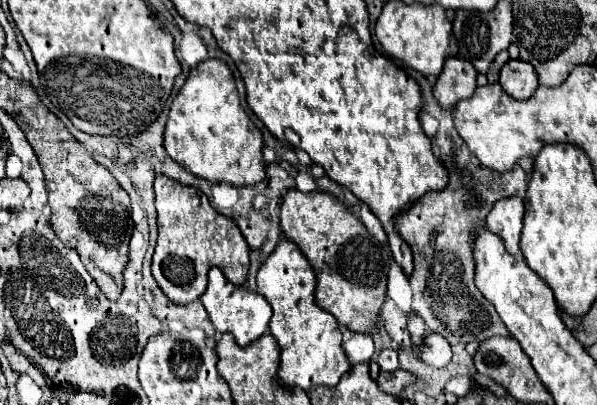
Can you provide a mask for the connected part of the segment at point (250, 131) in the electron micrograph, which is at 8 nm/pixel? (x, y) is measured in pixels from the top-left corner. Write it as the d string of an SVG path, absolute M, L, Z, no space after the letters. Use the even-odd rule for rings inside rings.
M210 58L190 70L186 84L172 102L164 130L164 148L180 166L204 180L232 186L252 186L264 180L262 132L240 106L236 82L226 62Z

